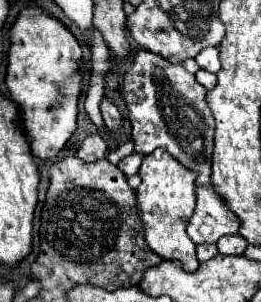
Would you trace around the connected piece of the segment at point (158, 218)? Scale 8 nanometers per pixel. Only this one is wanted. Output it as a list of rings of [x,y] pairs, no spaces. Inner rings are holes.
[[[156,149],[154,153],[144,155],[138,173],[142,177],[142,183],[136,189],[138,211],[144,223],[148,247],[162,259],[180,261],[184,271],[196,271],[196,245],[186,235],[186,225],[192,217],[196,201],[196,173],[192,169],[186,169],[180,161],[174,161],[174,157],[170,157],[170,153],[164,149]]]

